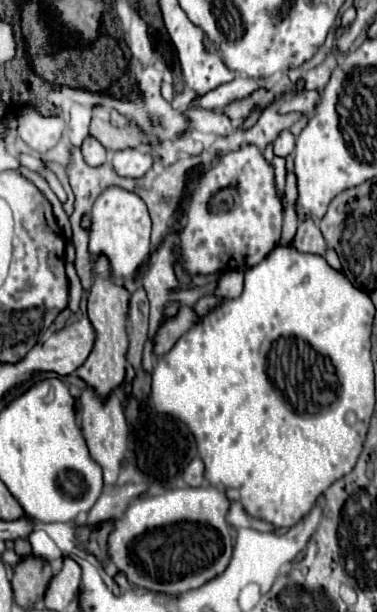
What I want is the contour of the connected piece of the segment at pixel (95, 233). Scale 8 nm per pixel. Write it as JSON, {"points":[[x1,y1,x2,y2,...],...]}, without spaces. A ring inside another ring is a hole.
{"points":[[120,187,106,189,94,203,90,213,92,225,90,225,90,241,88,241,88,253,90,261,94,263,96,257,104,255,110,261,110,275,116,279,126,279,128,275,134,275,138,267,148,259,150,253,150,227,152,221,148,217,148,209,140,197,136,197,130,191,124,191]]}

